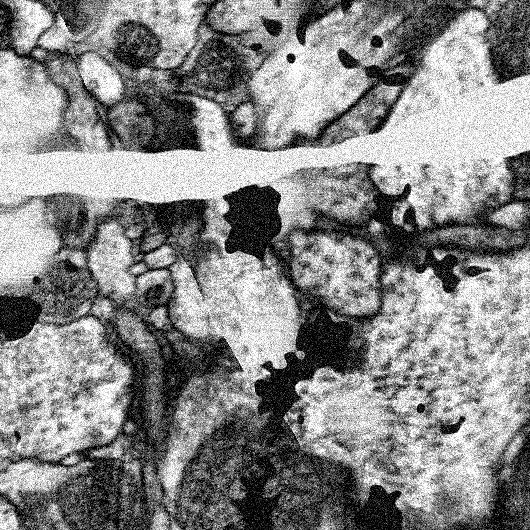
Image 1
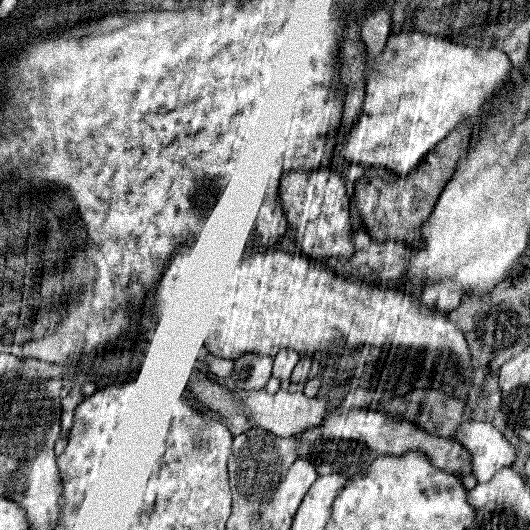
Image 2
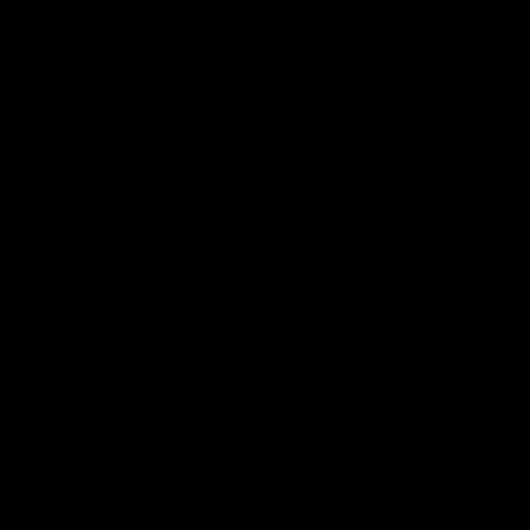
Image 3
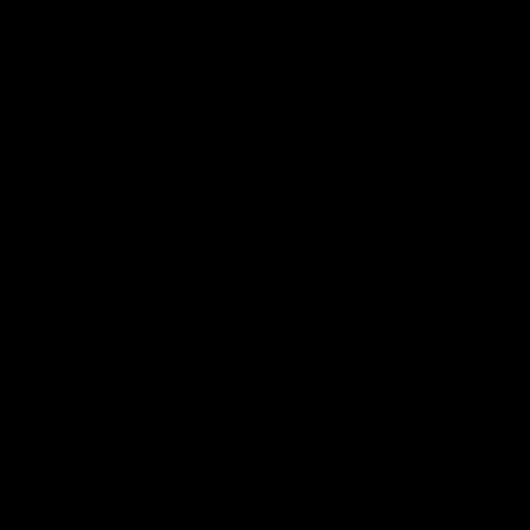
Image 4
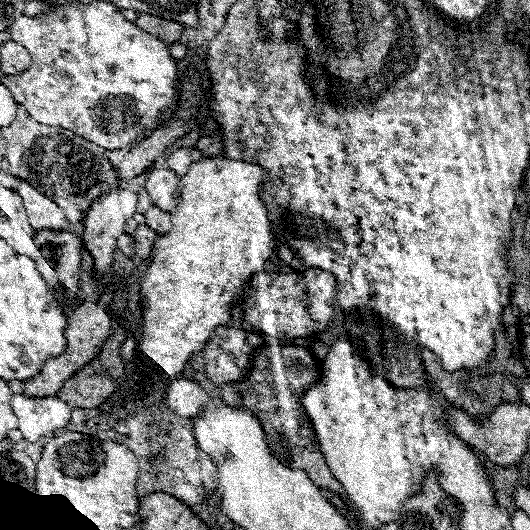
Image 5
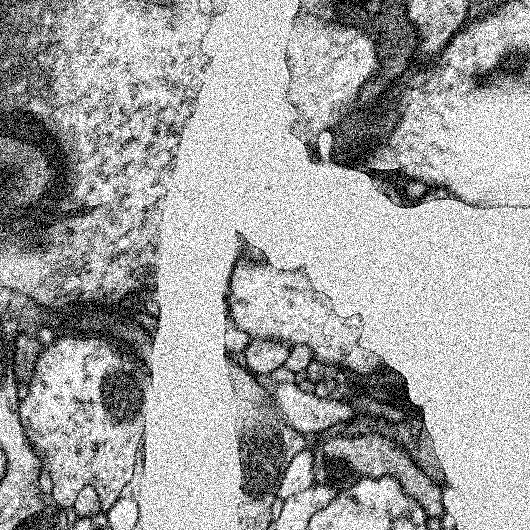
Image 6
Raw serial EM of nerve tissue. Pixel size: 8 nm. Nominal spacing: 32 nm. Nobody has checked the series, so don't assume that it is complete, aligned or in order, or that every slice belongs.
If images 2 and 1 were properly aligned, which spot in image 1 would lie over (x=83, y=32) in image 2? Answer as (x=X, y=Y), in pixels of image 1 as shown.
(x=506, y=466)

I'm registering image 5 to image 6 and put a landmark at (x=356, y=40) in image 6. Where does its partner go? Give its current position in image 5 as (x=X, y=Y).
(x=479, y=345)

